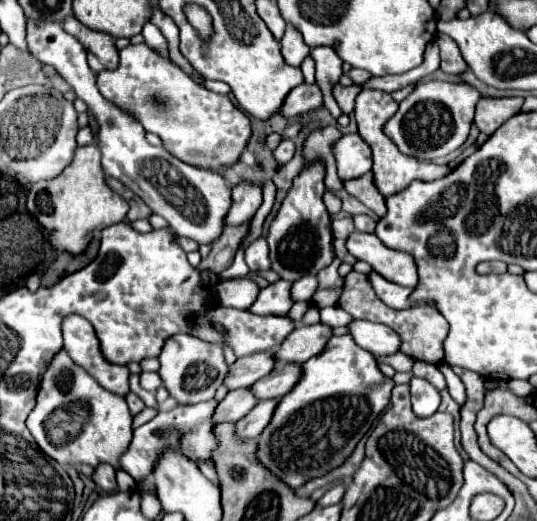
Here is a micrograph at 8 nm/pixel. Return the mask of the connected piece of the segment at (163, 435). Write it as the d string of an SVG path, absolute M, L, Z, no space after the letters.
M209 400L209 402L201 402L201 404L179 404L169 412L159 412L151 422L139 426L133 430L133 440L129 442L127 450L119 456L119 464L121 468L135 480L141 480L145 476L151 476L151 468L155 464L155 458L159 454L159 450L167 448L167 446L175 446L181 454L185 454L187 458L201 458L205 462L211 460L211 450L215 448L215 440L211 438L211 412L215 410L217 402Z

